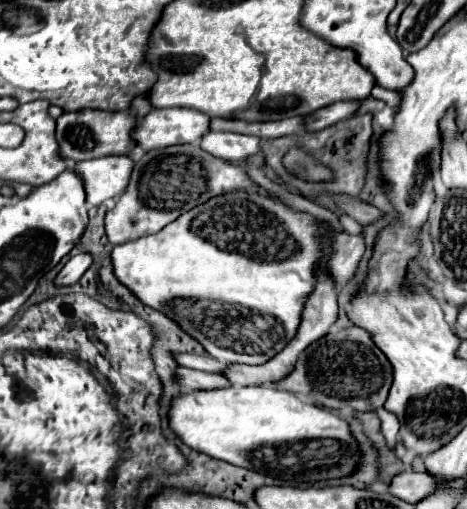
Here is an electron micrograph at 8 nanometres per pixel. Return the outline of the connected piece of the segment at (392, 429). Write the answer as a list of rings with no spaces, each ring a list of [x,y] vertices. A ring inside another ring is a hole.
[[[378,408],[376,414],[378,414],[380,422],[382,422],[382,434],[386,438],[386,446],[390,450],[394,450],[396,448],[396,442],[398,442],[398,428],[400,428],[398,426],[398,418],[394,414],[386,412],[384,408]]]

